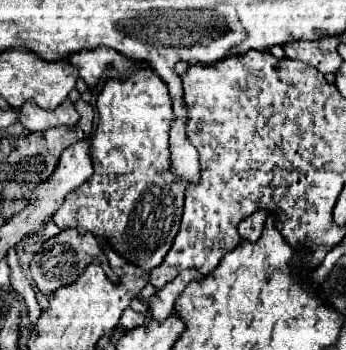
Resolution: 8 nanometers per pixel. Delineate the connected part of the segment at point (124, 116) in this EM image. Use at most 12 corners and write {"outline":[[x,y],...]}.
{"outline":[[106,81],[94,175],[52,215],[152,271],[180,229],[168,87]]}

